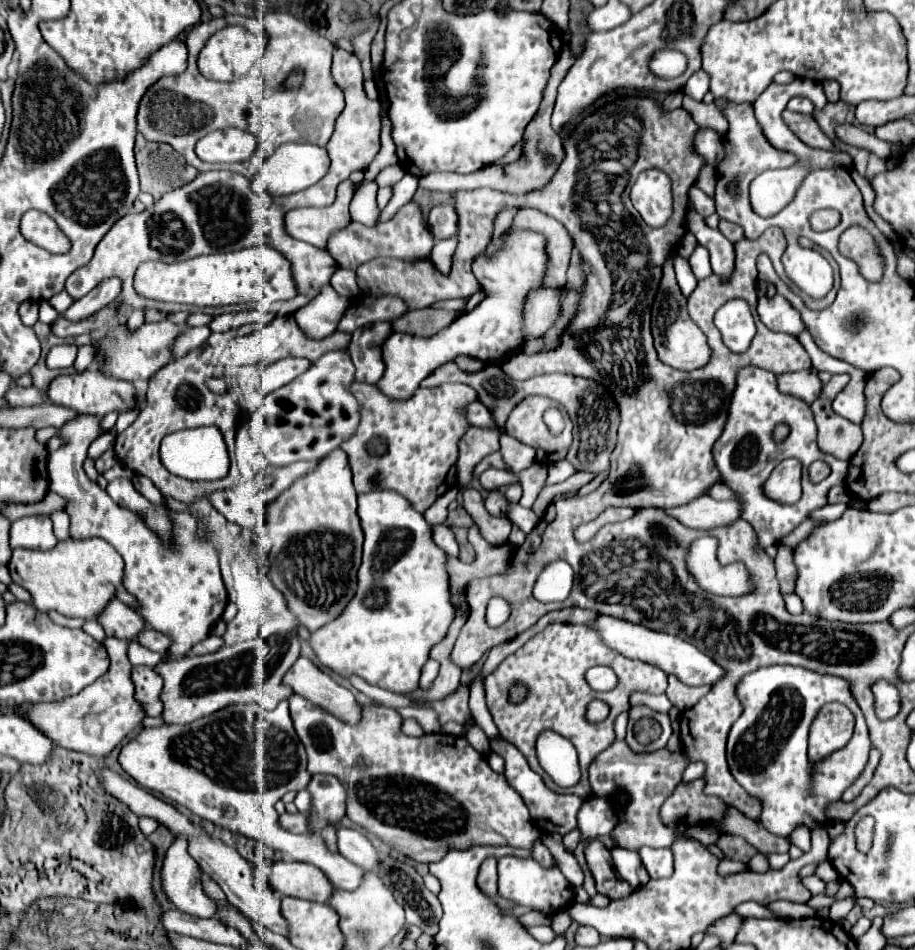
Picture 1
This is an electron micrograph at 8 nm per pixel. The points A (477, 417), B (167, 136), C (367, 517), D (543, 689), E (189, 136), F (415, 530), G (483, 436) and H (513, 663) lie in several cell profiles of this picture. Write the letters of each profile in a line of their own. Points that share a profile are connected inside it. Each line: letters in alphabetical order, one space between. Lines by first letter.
A
B E
C F
D H
G

